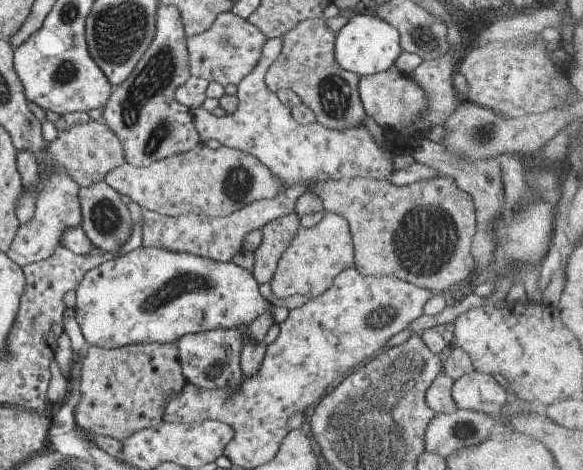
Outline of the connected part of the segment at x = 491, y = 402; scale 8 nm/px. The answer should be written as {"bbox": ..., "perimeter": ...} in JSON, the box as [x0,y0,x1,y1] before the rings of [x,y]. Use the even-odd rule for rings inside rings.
{"bbox":[452,371,507,416],"perimeter":[[[474,371],[454,382],[452,398],[457,409],[495,416],[501,412],[507,394],[493,376]]]}

